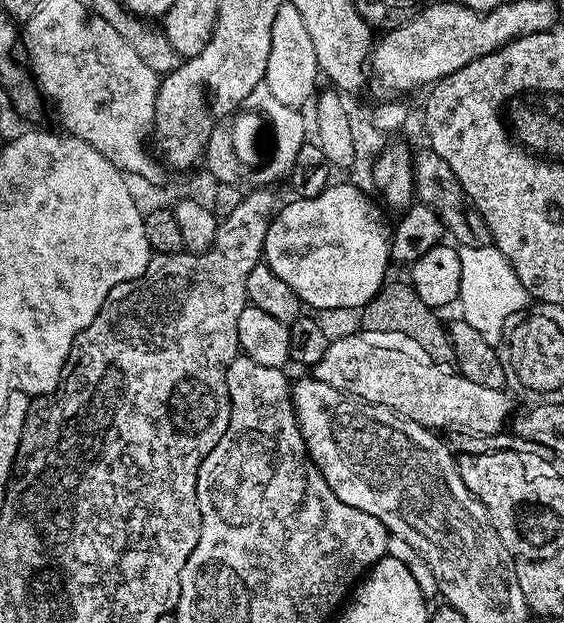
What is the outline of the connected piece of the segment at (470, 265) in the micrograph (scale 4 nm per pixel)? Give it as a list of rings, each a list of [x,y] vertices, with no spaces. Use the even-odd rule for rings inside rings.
[[[494,244],[460,246],[459,252],[462,280],[458,307],[460,306],[461,312],[464,313],[461,314],[462,321],[470,324],[470,328],[478,328],[478,332],[482,332],[486,341],[493,344],[499,343],[498,340],[500,338],[501,341],[509,319],[519,315],[529,305],[528,289],[516,275],[506,256],[502,256],[502,252]]]

